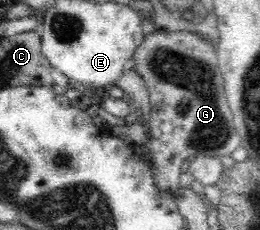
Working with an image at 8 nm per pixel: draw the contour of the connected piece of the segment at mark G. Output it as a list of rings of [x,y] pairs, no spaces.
[[[154,31],[144,35],[131,60],[150,96],[150,145],[153,182],[169,196],[181,187],[181,164],[197,155],[232,156],[240,136],[225,100],[215,47],[195,31]]]

